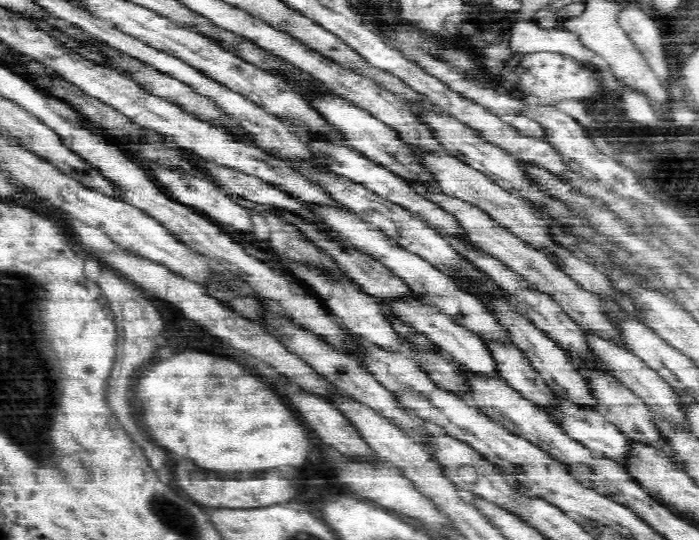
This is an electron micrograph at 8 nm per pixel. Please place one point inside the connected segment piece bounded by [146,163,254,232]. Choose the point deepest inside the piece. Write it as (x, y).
(201, 196)

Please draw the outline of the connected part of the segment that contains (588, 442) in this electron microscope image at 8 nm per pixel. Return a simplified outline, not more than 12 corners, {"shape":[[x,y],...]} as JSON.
{"shape":[[566,401],[574,440],[627,466],[631,438],[599,412]]}

